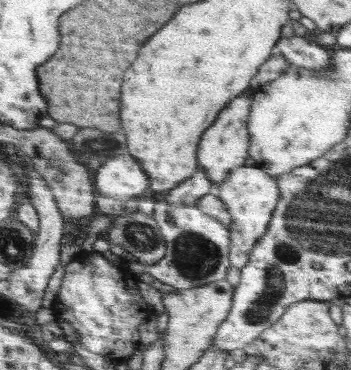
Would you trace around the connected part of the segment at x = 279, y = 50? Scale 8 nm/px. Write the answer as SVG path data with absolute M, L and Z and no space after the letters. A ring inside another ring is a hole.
M294 35L280 37L272 48L273 55L282 55L298 68L310 72L324 72L332 63L332 50Z

